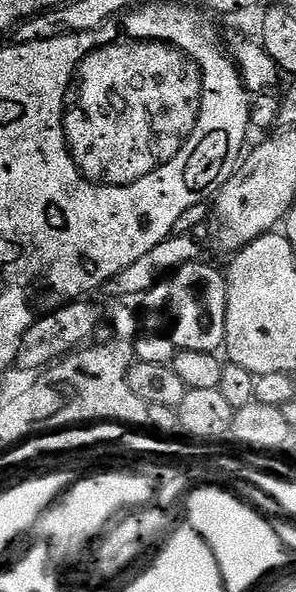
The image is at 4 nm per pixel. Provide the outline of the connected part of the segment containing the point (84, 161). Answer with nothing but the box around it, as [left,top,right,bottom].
[58,35,202,190]

